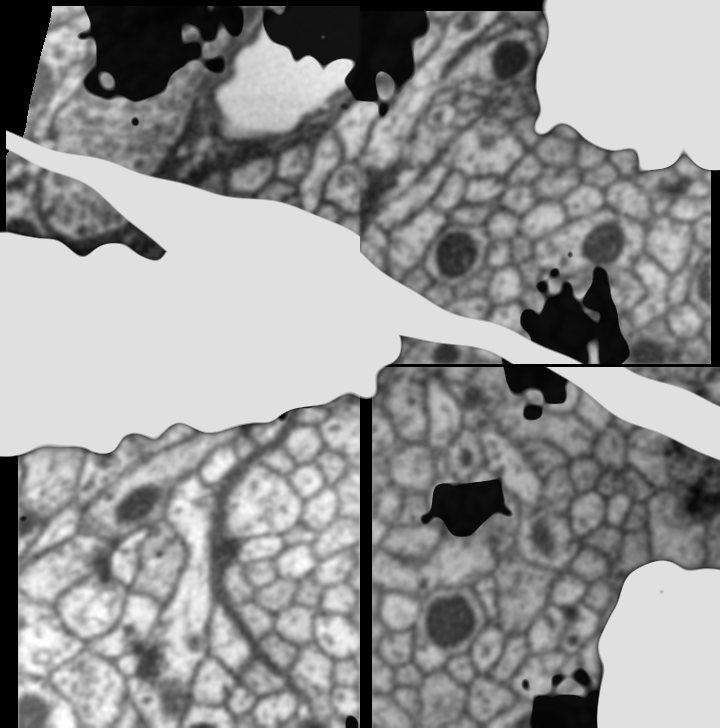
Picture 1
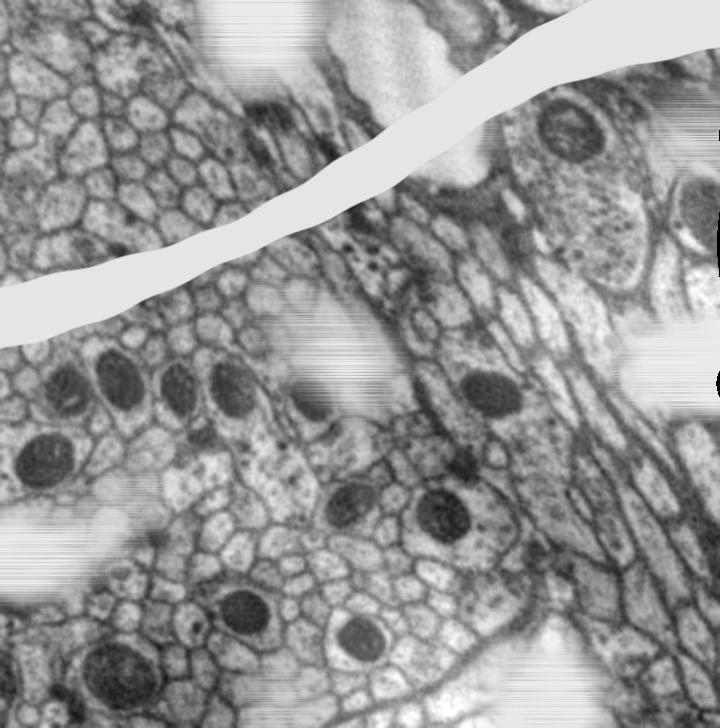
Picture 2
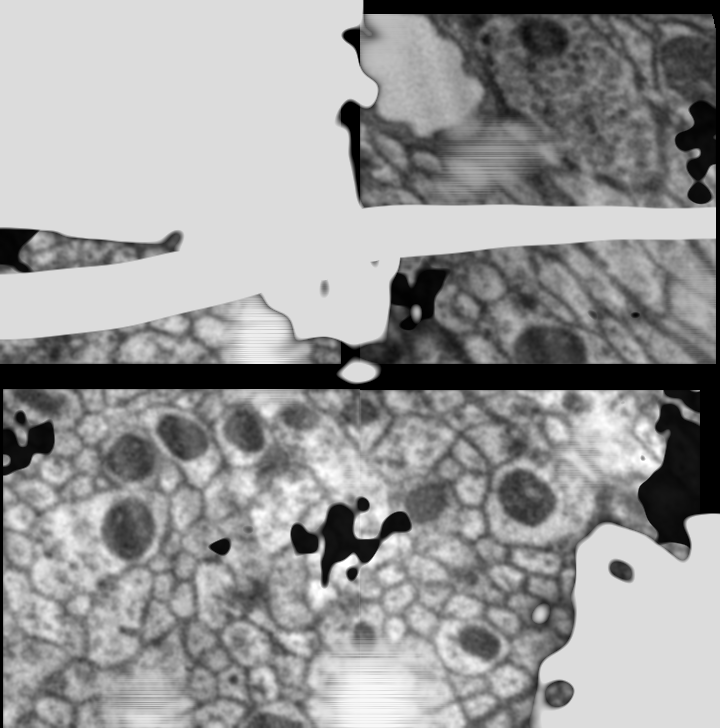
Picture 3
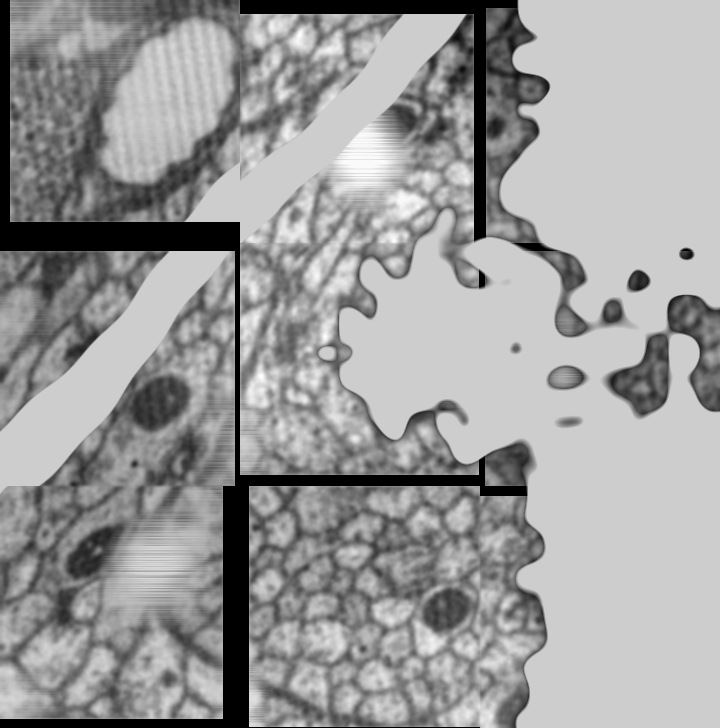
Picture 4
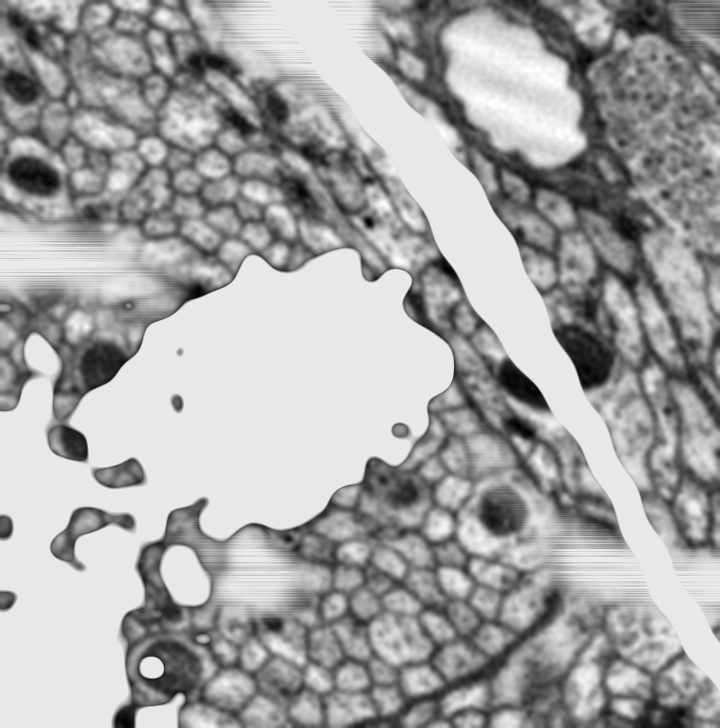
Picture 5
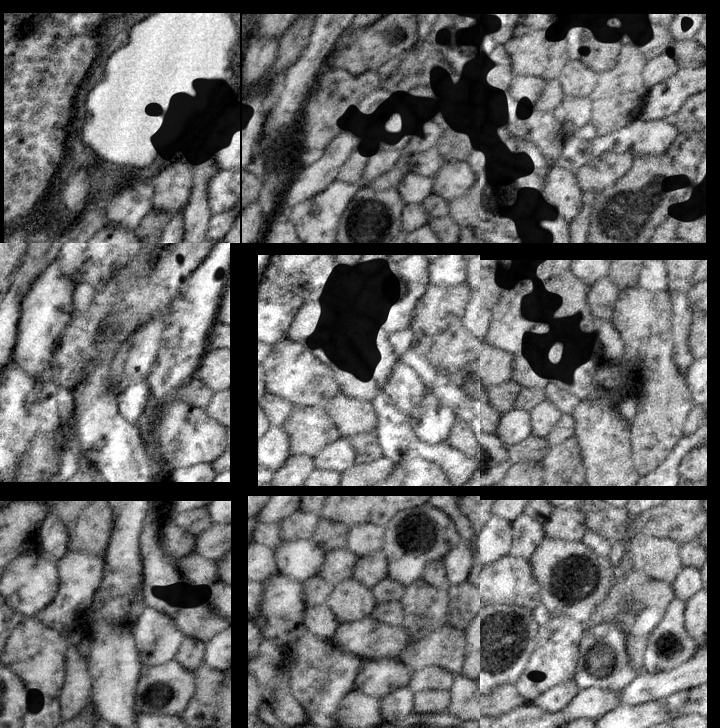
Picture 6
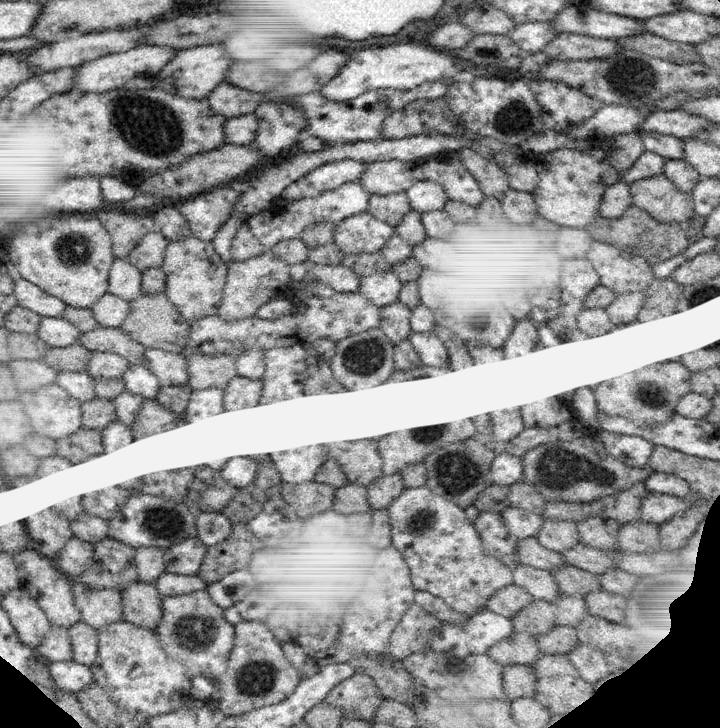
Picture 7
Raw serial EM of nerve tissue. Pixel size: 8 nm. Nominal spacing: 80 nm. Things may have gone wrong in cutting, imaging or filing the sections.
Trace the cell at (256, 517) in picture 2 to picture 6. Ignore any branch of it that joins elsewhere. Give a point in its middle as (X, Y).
(351, 416)

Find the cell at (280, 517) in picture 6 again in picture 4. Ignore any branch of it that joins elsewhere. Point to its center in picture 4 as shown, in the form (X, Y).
(317, 578)

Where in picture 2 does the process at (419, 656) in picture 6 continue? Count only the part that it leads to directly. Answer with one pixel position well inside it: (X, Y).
(219, 721)

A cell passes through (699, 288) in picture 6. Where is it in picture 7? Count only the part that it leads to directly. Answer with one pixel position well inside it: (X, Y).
(539, 584)

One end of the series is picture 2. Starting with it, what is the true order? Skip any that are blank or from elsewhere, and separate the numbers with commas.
2, 3, 5, 7, 4, 1, 6

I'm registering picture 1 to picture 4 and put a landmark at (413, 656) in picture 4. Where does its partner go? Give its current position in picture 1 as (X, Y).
(407, 664)

